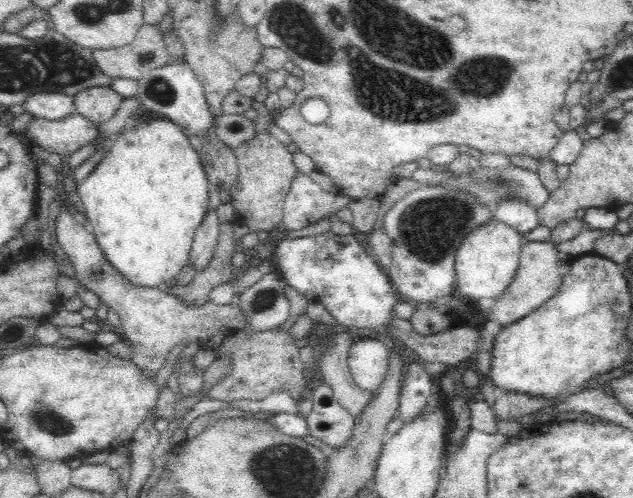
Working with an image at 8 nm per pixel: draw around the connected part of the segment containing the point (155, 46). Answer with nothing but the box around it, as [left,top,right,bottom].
[92,24,172,82]

